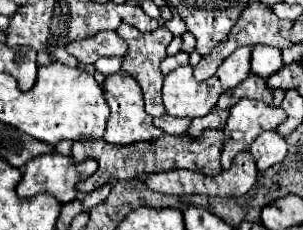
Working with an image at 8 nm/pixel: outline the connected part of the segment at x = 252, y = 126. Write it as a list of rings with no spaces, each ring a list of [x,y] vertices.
[[[239,100],[237,106],[231,108],[225,132],[227,142],[223,144],[221,164],[227,170],[237,152],[247,150],[251,142],[265,130],[275,130],[281,122],[285,122],[283,108],[269,108],[267,104],[255,100]]]

